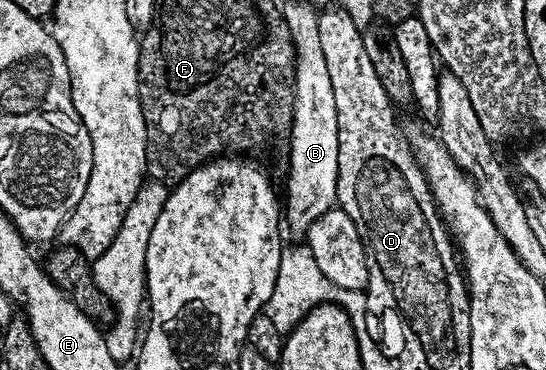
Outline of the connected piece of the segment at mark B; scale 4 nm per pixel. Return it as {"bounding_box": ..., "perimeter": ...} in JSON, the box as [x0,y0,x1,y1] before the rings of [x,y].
{"bounding_box":[283,32,339,237],"perimeter":[[[301,32],[293,43],[295,49],[295,79],[293,82],[293,122],[287,133],[289,140],[289,182],[287,184],[287,200],[283,202],[283,220],[295,235],[304,237],[314,221],[327,214],[337,204],[337,179],[339,178],[339,118],[335,110],[335,90],[331,90],[331,74],[327,74],[327,58],[323,58],[323,46],[319,40],[313,40],[313,32]]]}

